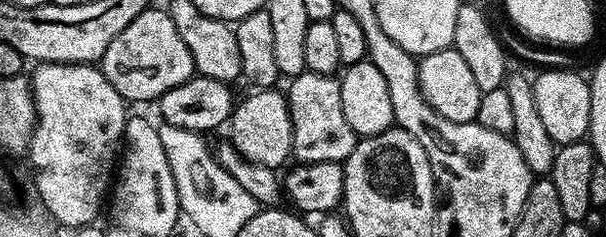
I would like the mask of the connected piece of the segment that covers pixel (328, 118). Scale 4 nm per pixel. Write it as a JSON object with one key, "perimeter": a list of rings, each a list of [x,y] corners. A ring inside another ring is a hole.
{"perimeter":[[[303,71],[290,80],[291,88],[286,88],[287,108],[291,114],[293,133],[292,156],[299,163],[320,163],[333,161],[343,163],[353,153],[357,136],[345,121],[341,109],[341,85],[335,75],[322,75]]]}

